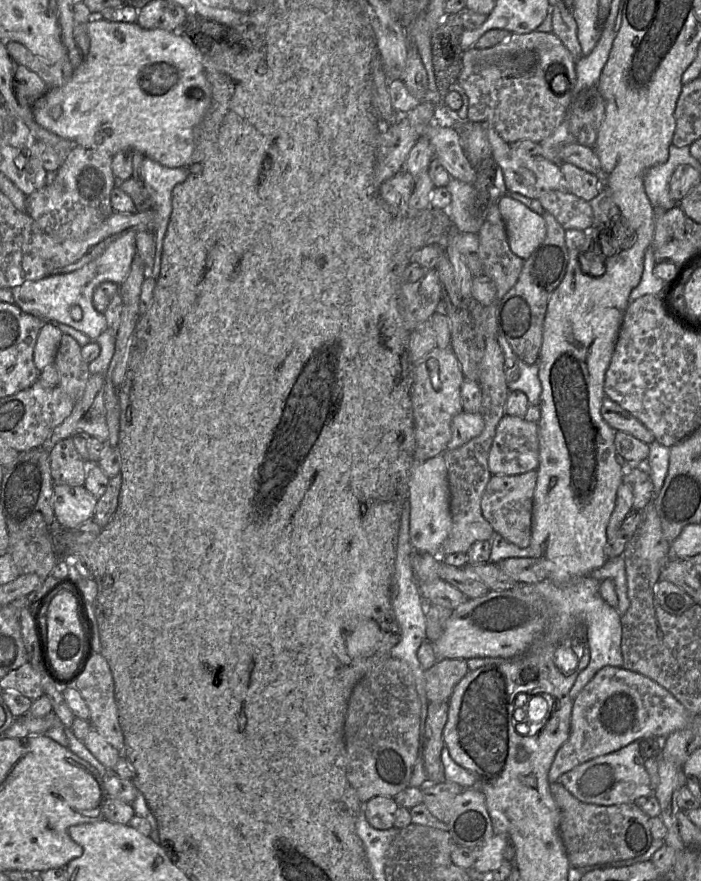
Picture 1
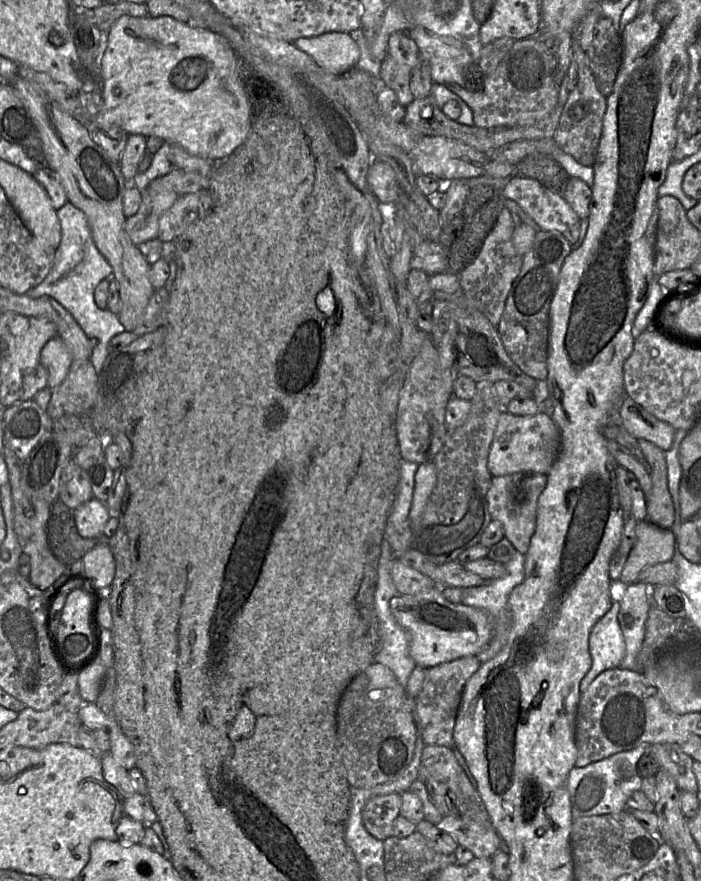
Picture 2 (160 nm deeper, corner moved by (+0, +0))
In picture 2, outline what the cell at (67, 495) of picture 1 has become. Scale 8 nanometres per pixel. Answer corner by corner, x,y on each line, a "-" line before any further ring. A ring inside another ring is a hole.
92,498
73,510
78,533
87,538
103,539
105,524
112,512
104,502

